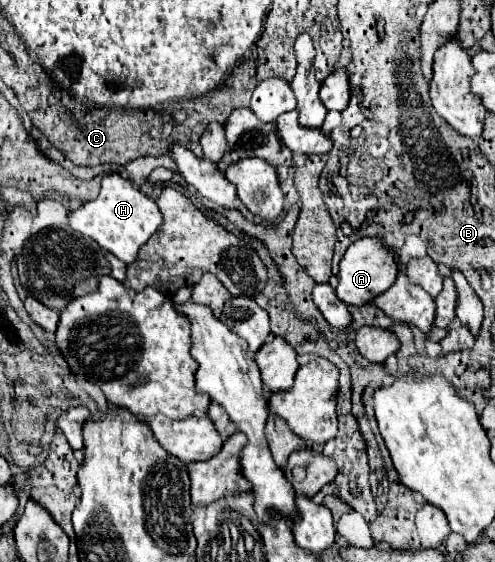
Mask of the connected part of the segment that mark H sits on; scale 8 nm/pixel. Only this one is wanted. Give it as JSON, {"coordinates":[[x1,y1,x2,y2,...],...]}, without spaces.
{"coordinates":[[107,174,101,180,99,196,69,212,69,226,79,234,89,236,101,248,109,250,119,260,129,264,135,260,137,250,161,226,161,212,157,204,143,192,139,192,127,178,121,178,119,174]]}

